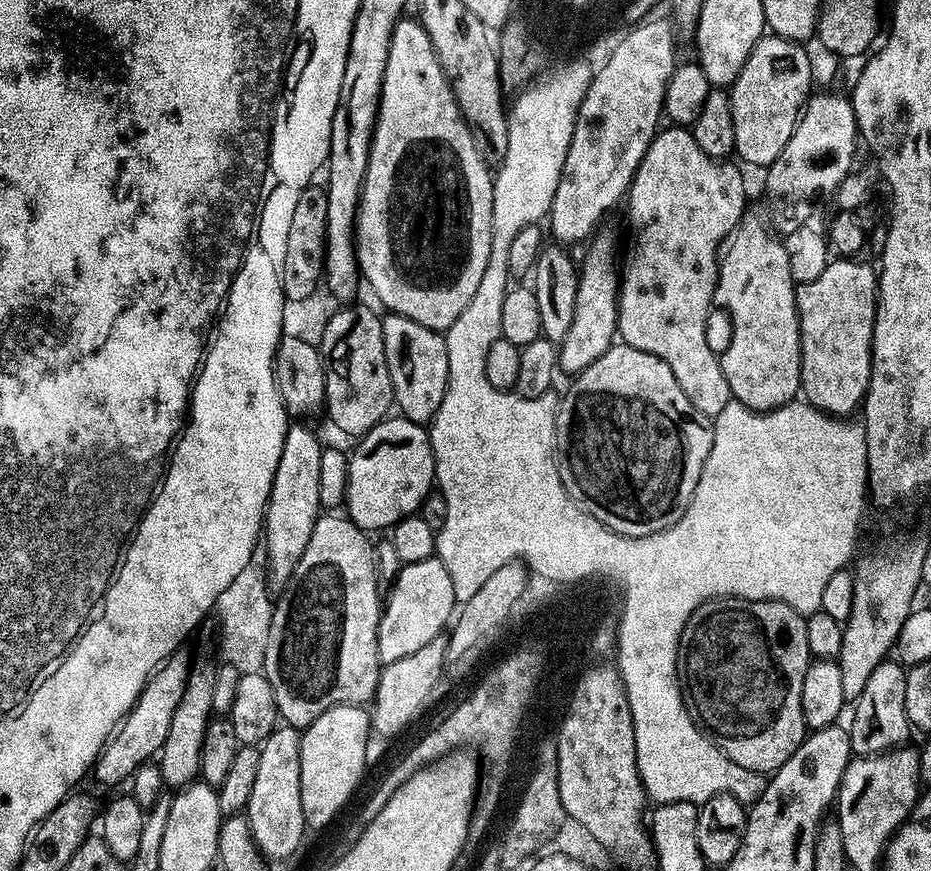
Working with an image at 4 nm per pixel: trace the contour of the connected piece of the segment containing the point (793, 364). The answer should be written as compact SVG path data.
M745 211L744 217L741 218L739 224L732 231L730 239L727 241L726 247L723 249L722 255L718 260L718 279L716 282L716 294L714 304L717 309L725 308L728 316L732 319L732 337L728 340L724 352L719 353L720 365L722 366L722 374L726 374L726 383L729 384L732 391L732 399L742 402L750 410L755 412L772 412L776 408L780 408L784 404L793 403L801 395L800 391L800 318L799 310L796 308L796 288L797 283L791 276L790 255L780 236L776 237L772 233L772 228L768 225L768 220L760 212Z

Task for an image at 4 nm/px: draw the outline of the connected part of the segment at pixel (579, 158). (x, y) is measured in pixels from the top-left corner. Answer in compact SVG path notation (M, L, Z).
M647 19L629 29L623 43L611 55L607 67L593 75L592 84L586 90L585 100L581 102L580 112L577 114L569 153L566 154L565 165L562 166L561 181L558 182L557 193L554 194L550 213L550 236L553 241L564 246L571 246L570 244L576 244L579 240L587 241L600 228L600 219L619 200L621 203L625 199L638 166L661 127L666 86L678 63L676 38L678 39L677 33L667 19Z

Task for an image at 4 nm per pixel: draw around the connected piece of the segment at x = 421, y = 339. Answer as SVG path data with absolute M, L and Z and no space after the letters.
M395 314L385 315L381 319L381 326L395 407L404 419L415 424L427 425L436 417L438 406L442 406L442 398L448 385L446 342L443 335L426 326L418 326L418 322L410 318Z

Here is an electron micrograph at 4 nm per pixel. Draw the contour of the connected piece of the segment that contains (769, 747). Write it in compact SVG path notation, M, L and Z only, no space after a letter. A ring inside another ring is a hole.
M705 600L690 614L680 635L676 673L686 710L706 735L738 766L771 774L806 739L802 718L802 678L810 663L806 619L777 600Z

